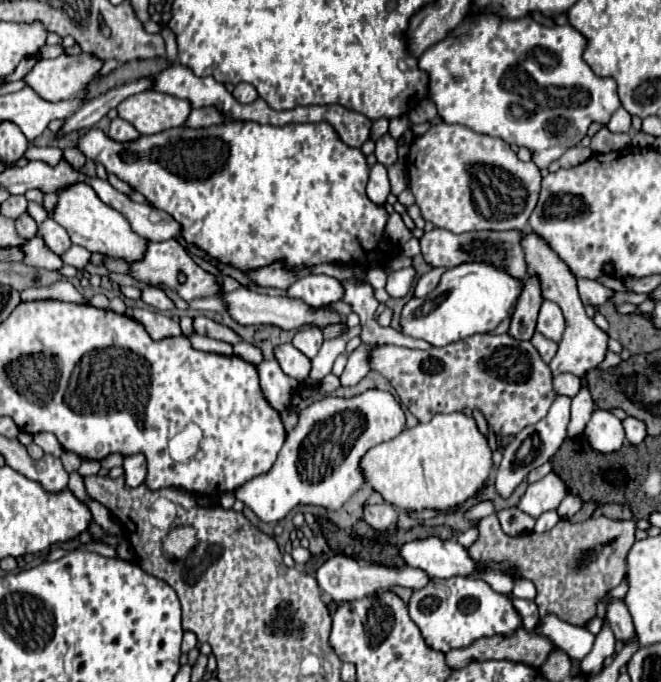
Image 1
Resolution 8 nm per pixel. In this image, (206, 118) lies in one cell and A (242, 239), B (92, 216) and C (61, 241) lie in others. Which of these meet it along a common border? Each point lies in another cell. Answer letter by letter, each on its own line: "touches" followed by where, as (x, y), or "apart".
A: touches (204, 127)
B: apart
C: apart

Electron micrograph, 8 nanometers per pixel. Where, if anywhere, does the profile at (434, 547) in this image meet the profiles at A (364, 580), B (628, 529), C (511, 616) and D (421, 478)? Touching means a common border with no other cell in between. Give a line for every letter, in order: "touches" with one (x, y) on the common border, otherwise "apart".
A: touches (418, 568)
B: touches (471, 556)
C: touches (448, 577)
D: apart

